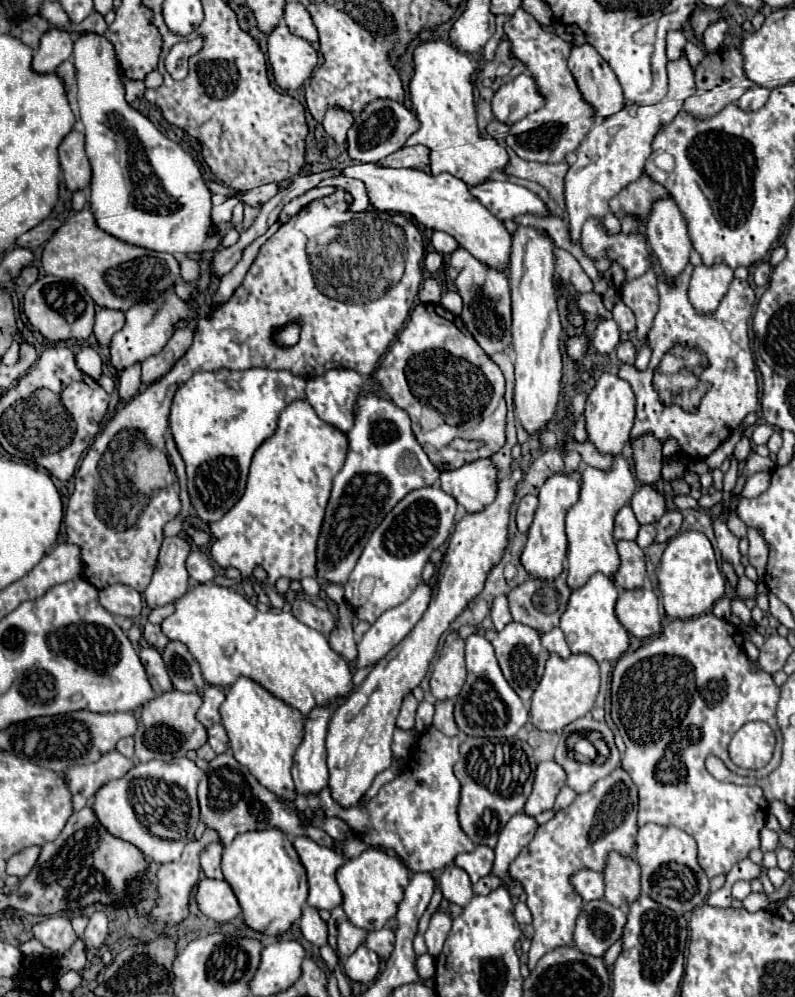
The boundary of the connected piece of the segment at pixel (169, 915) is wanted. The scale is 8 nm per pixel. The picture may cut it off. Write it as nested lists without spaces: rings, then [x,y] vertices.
[[[206,829],[202,833],[200,839],[192,839],[186,847],[184,847],[184,853],[178,861],[170,863],[170,865],[160,865],[158,873],[156,873],[156,883],[158,883],[158,905],[148,913],[148,917],[160,921],[160,923],[166,923],[166,925],[178,925],[180,921],[188,919],[190,917],[190,907],[188,907],[188,901],[190,901],[190,895],[194,891],[194,887],[198,885],[200,881],[200,851],[210,845],[210,843],[216,843],[220,841],[218,837],[218,831],[216,829]]]

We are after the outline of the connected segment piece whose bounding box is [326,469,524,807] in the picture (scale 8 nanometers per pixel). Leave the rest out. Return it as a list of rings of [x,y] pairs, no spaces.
[[[514,469],[508,477],[498,479],[496,501],[486,505],[478,513],[466,513],[456,523],[448,543],[448,551],[444,553],[442,563],[436,571],[436,583],[432,587],[432,599],[426,613],[408,633],[404,643],[400,643],[400,647],[394,647],[380,663],[376,663],[364,683],[336,707],[328,725],[326,749],[330,791],[340,805],[356,805],[360,797],[370,789],[374,777],[392,765],[392,733],[402,699],[420,685],[438,649],[442,633],[464,611],[468,601],[472,601],[482,591],[486,575],[502,559],[508,545],[510,509],[516,497],[516,487],[522,479],[524,469]]]

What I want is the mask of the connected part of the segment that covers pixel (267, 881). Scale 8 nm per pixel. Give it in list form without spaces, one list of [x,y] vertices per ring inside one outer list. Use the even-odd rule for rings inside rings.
[[[262,829],[240,833],[222,853],[222,873],[240,899],[244,921],[248,927],[264,935],[280,935],[300,919],[308,897],[306,869],[300,857],[280,829]]]

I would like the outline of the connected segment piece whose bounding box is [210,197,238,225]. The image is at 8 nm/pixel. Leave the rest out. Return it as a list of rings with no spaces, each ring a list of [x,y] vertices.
[[[230,197],[226,203],[212,207],[212,213],[210,213],[212,223],[218,225],[218,223],[226,223],[226,221],[230,221],[230,217],[232,217],[232,209],[234,209],[236,203],[238,203],[238,199],[236,199],[236,197]]]

